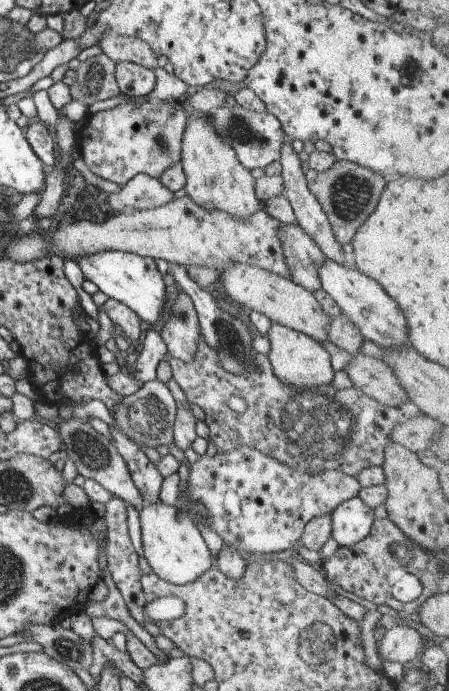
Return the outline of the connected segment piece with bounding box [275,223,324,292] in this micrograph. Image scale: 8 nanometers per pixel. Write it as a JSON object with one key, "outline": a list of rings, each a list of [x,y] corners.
{"outline":[[[282,224],[277,230],[277,240],[281,244],[281,252],[285,266],[289,270],[289,279],[308,292],[319,290],[317,270],[323,264],[324,255],[315,242],[304,234],[295,224]]]}

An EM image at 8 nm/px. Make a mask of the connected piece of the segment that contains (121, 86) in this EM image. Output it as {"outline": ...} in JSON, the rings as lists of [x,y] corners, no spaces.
{"outline":[[[125,61],[114,67],[118,90],[129,97],[145,97],[155,86],[154,72],[137,64]]]}

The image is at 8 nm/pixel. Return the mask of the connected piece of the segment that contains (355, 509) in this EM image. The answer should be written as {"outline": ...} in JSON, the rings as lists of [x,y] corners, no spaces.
{"outline":[[[357,497],[339,504],[330,514],[331,537],[339,547],[352,546],[367,536],[374,514]]]}

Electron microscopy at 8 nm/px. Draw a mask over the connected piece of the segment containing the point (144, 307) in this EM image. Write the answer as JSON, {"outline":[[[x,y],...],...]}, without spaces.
{"outline":[[[103,251],[79,256],[75,262],[81,269],[84,280],[95,284],[108,298],[125,304],[141,321],[153,324],[161,320],[165,284],[153,258],[141,257],[126,251]]]}

